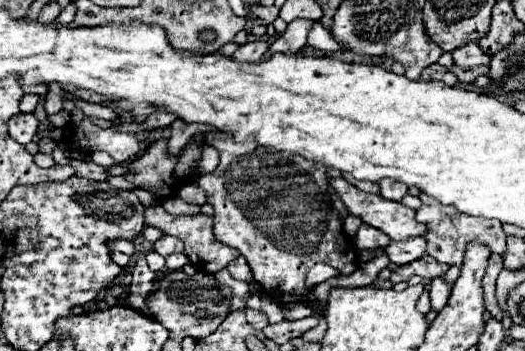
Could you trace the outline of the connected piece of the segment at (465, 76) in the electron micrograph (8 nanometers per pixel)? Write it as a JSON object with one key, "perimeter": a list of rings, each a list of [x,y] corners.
{"perimeter":[[[452,66],[450,68],[450,72],[460,80],[460,82],[470,82],[470,80],[474,80],[476,76],[480,76],[480,74],[486,74],[488,72],[488,66],[470,66],[470,68],[460,68],[460,66]]]}

